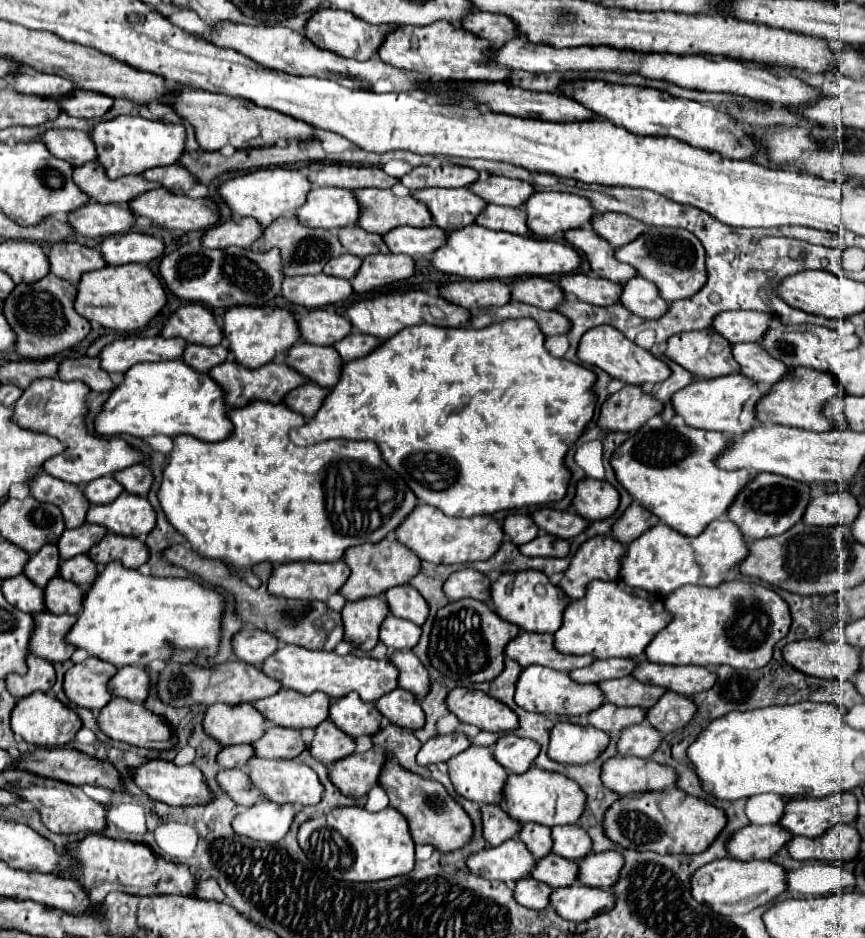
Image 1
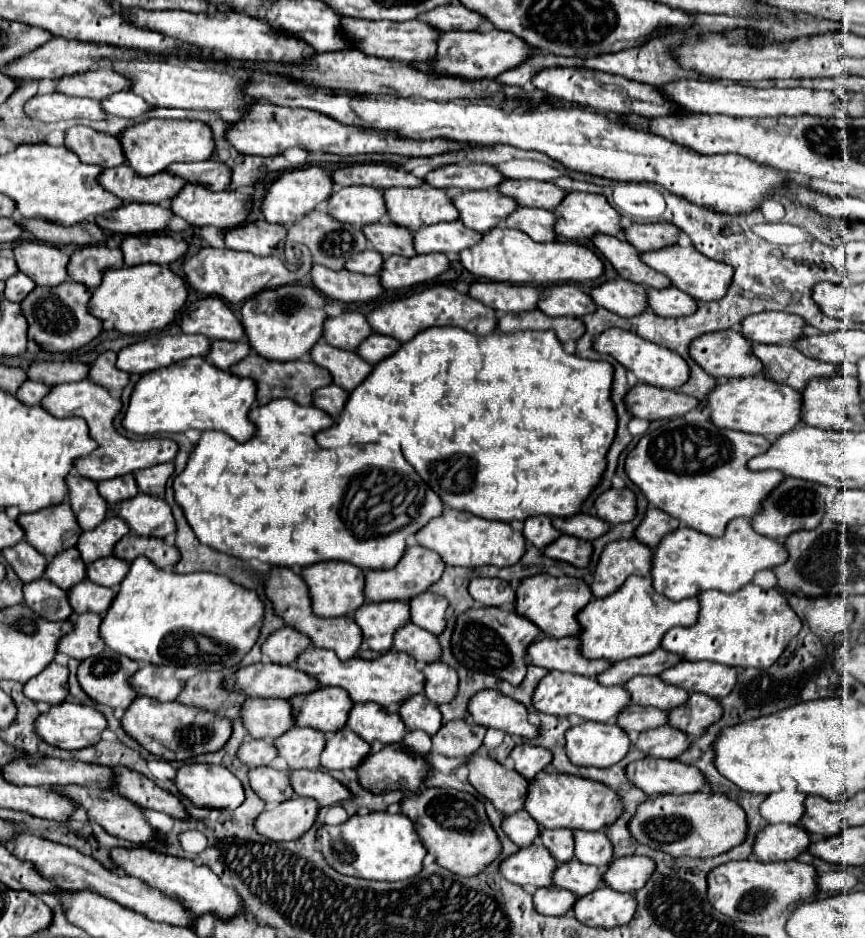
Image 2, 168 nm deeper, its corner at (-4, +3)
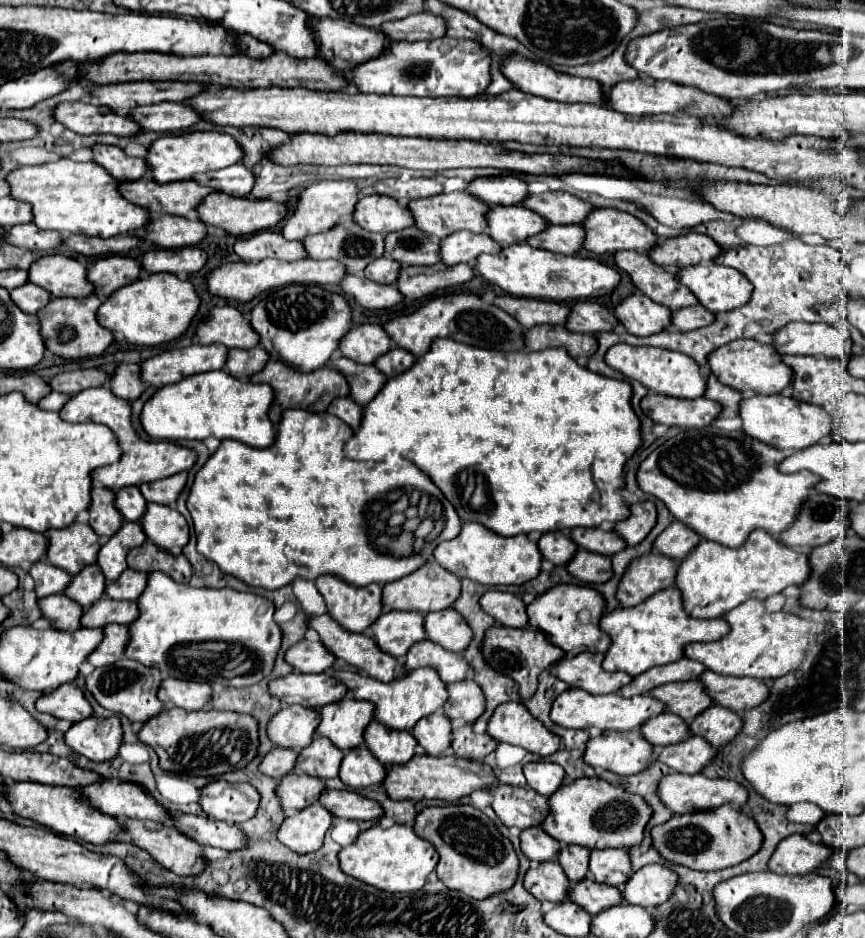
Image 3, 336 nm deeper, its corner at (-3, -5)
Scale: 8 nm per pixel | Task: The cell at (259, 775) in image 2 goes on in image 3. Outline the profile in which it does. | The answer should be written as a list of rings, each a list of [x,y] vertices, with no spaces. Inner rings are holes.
[[[288,773],[278,785],[278,797],[286,815],[296,815],[308,805],[316,803],[326,785],[318,777],[310,777],[304,773]]]

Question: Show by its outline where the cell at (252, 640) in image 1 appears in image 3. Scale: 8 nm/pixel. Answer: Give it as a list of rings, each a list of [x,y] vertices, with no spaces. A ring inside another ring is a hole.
[[[310,628],[302,641],[286,651],[286,661],[298,673],[324,673],[334,667],[336,657],[322,645],[318,633]]]

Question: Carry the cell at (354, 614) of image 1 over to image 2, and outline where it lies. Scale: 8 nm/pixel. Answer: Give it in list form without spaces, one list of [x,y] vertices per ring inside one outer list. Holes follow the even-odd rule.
[[[407,601],[363,603],[363,607],[355,611],[355,623],[363,631],[363,643],[373,651],[387,651],[393,645],[393,633],[407,621]]]

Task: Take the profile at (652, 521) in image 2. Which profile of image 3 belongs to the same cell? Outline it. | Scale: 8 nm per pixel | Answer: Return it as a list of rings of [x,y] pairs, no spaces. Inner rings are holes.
[[[674,521],[654,543],[654,551],[662,553],[670,559],[682,561],[696,545],[700,543],[700,537],[696,531],[692,531],[688,525]]]

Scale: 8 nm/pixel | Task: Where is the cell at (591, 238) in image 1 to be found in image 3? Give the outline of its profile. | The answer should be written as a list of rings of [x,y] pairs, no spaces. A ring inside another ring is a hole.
[[[618,251],[614,259],[616,265],[632,277],[634,285],[652,301],[658,301],[672,311],[698,303],[694,293],[678,281],[676,273],[670,273],[664,267],[656,265],[648,255],[634,251]]]

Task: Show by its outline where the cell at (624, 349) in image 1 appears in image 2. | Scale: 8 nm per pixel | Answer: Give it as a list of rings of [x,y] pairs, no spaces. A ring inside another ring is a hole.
[[[607,329],[603,335],[599,335],[595,339],[593,349],[597,353],[611,355],[615,361],[619,361],[625,369],[629,369],[639,381],[643,381],[647,385],[655,385],[655,387],[663,387],[663,389],[677,389],[689,377],[689,367],[681,355],[677,355],[665,347],[659,347],[659,345],[635,335],[633,331]]]

